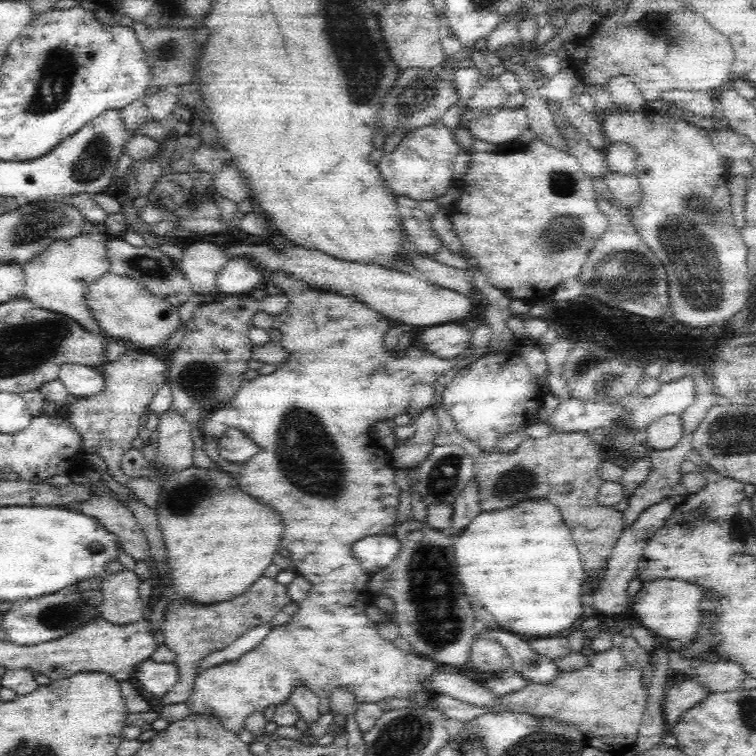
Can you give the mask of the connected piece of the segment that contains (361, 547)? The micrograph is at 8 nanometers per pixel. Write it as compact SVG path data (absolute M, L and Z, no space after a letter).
M372 535L354 544L354 558L369 574L385 569L402 552L402 545L394 535Z

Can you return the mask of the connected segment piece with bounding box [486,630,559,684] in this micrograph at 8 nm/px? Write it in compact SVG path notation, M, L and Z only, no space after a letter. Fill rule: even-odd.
M488 630L486 636L497 640L512 658L513 666L508 670L516 671L538 684L552 682L557 677L559 670L553 661L534 651L526 640L502 630Z

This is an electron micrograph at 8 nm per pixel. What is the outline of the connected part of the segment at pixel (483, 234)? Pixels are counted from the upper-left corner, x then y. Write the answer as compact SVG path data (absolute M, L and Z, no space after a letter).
M535 138L531 143L515 149L512 152L477 152L471 153L468 169L463 177L455 181L455 185L462 189L462 194L457 202L450 209L450 223L453 231L462 241L463 250L476 259L476 266L473 270L482 272L492 286L503 290L506 297L516 300L536 301L544 296L552 294L556 286L564 284L568 278L578 276L582 264L588 258L588 252L592 250L594 242L598 240L608 227L606 215L598 207L598 195L594 190L592 178L586 176L581 169L577 158L569 152L562 152L553 146L548 146L543 140Z

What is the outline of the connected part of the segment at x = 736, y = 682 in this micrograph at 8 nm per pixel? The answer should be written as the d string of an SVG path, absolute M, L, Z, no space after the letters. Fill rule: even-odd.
M703 662L695 668L693 679L711 693L740 690L748 677L746 671L735 662Z

